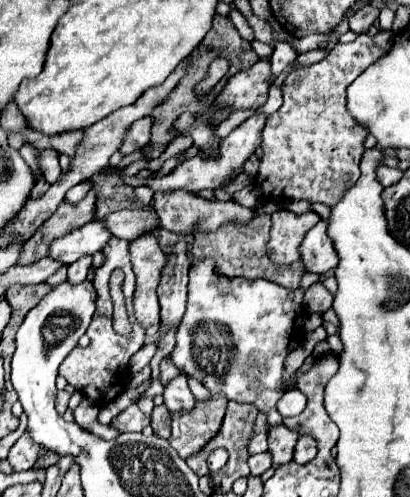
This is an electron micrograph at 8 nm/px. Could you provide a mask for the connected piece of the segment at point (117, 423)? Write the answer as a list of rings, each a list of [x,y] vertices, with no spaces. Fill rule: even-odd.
[[[128,407],[113,418],[110,426],[119,432],[141,432],[145,426],[149,426],[149,416],[145,416],[138,407]]]

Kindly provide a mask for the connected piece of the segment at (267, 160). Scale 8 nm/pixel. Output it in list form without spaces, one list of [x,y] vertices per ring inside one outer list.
[[[361,34],[357,40],[349,44],[335,44],[331,52],[317,64],[293,70],[283,86],[283,106],[267,118],[263,128],[263,158],[257,172],[257,186],[267,198],[287,198],[287,200],[309,200],[321,202],[325,206],[337,204],[343,190],[349,190],[359,178],[359,154],[365,152],[363,140],[369,130],[363,124],[357,124],[347,110],[347,86],[361,74],[365,68],[375,64],[385,50],[375,46],[375,42]]]

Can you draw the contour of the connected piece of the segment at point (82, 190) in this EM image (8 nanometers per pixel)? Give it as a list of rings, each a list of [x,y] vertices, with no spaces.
[[[85,180],[75,185],[73,188],[67,191],[65,200],[70,203],[77,203],[81,201],[90,190],[92,186],[91,180]]]

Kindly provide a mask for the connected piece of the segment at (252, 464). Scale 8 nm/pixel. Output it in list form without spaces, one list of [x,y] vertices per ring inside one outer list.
[[[269,452],[249,456],[247,464],[249,464],[249,468],[251,468],[251,476],[261,476],[267,468],[271,468],[271,458],[269,458]]]

